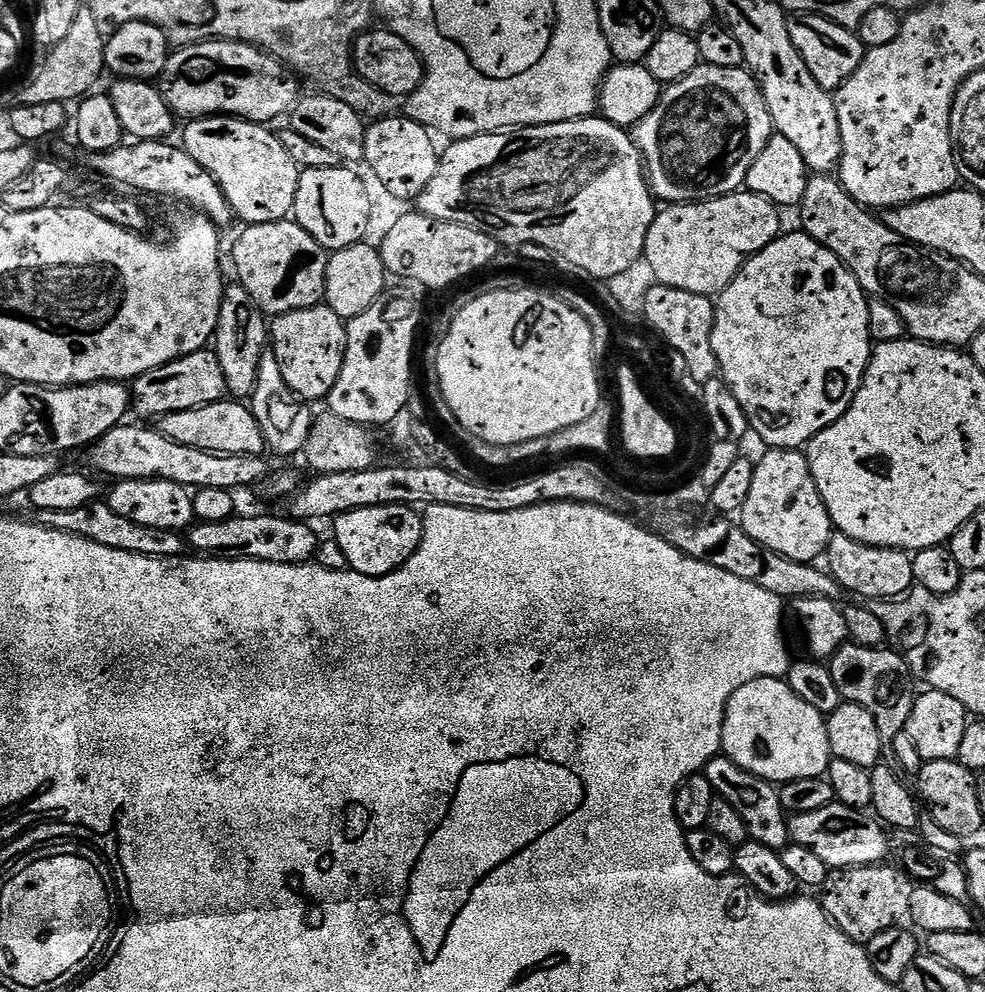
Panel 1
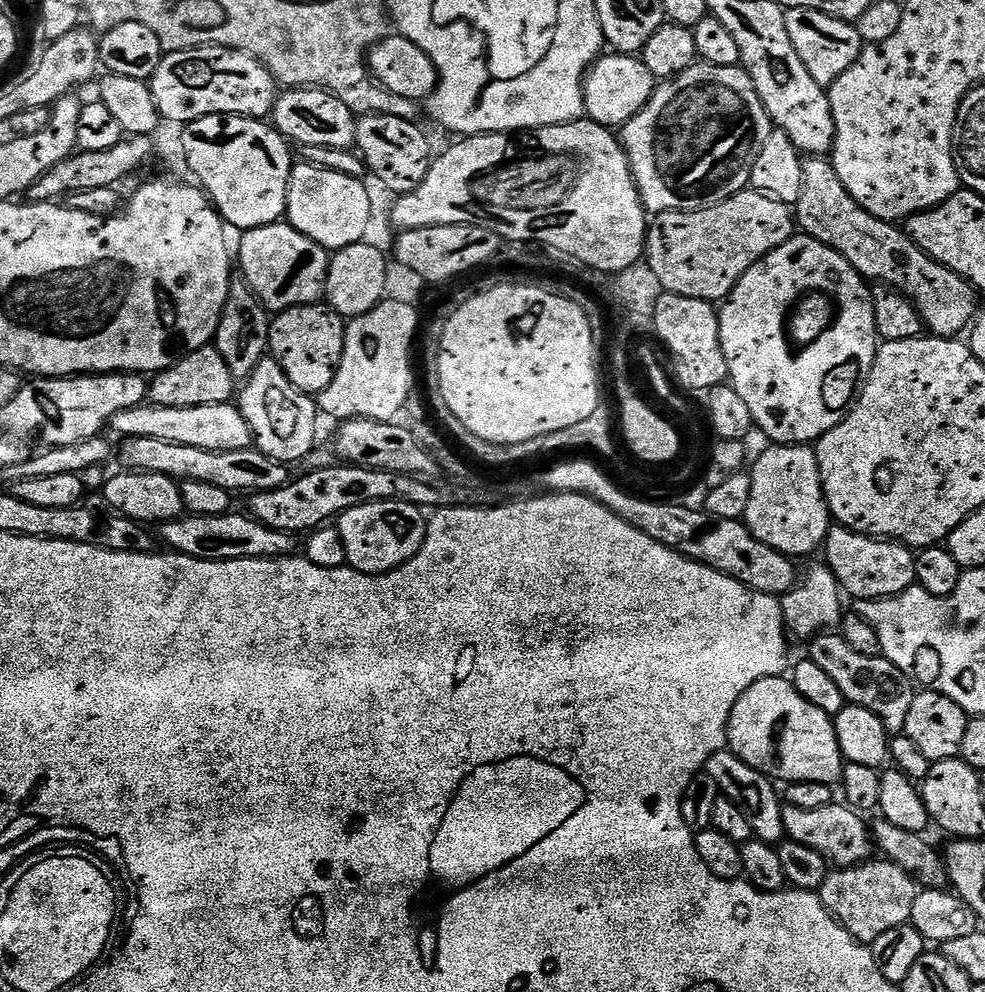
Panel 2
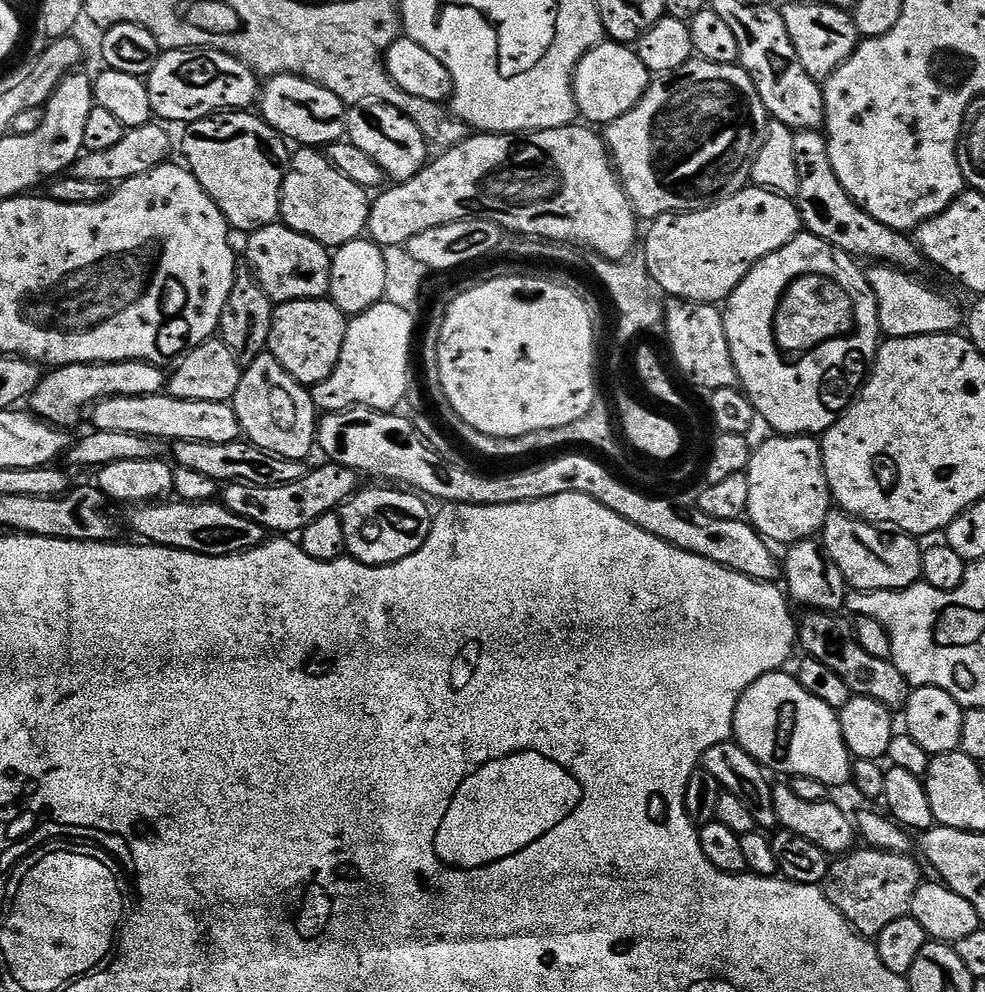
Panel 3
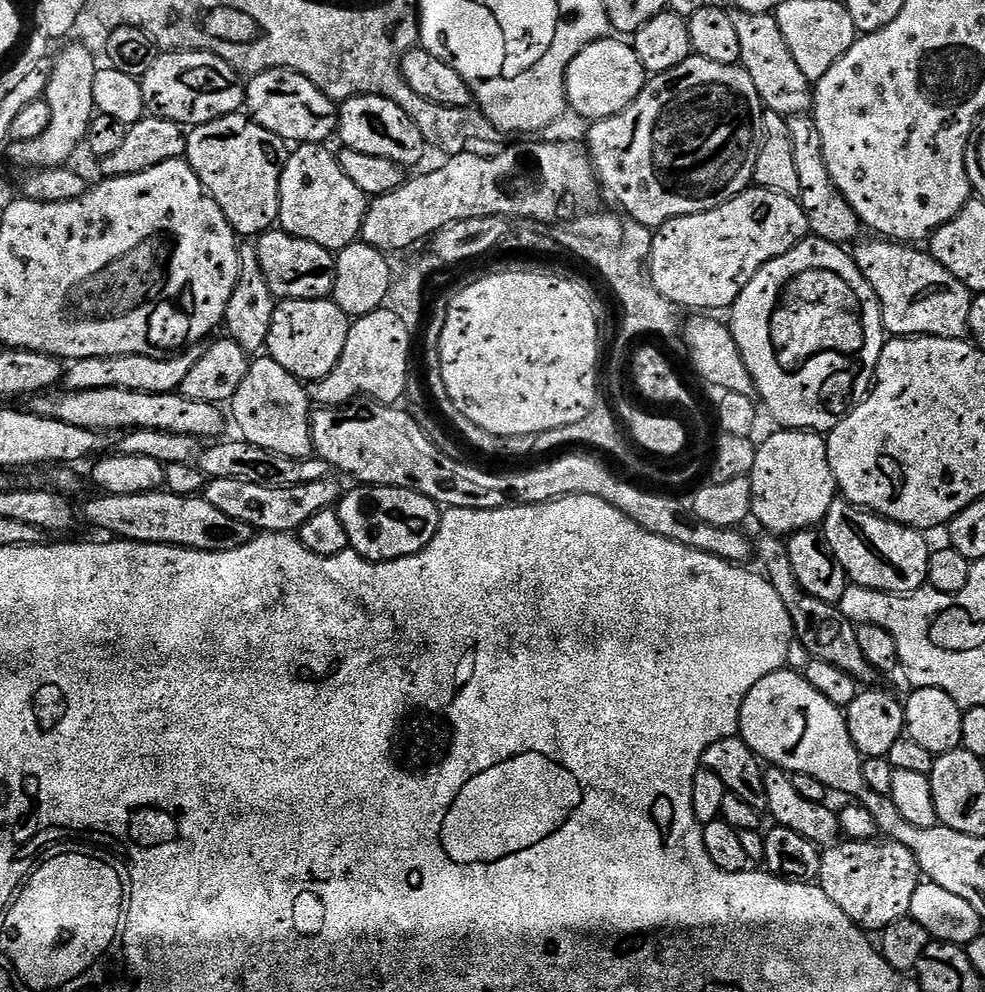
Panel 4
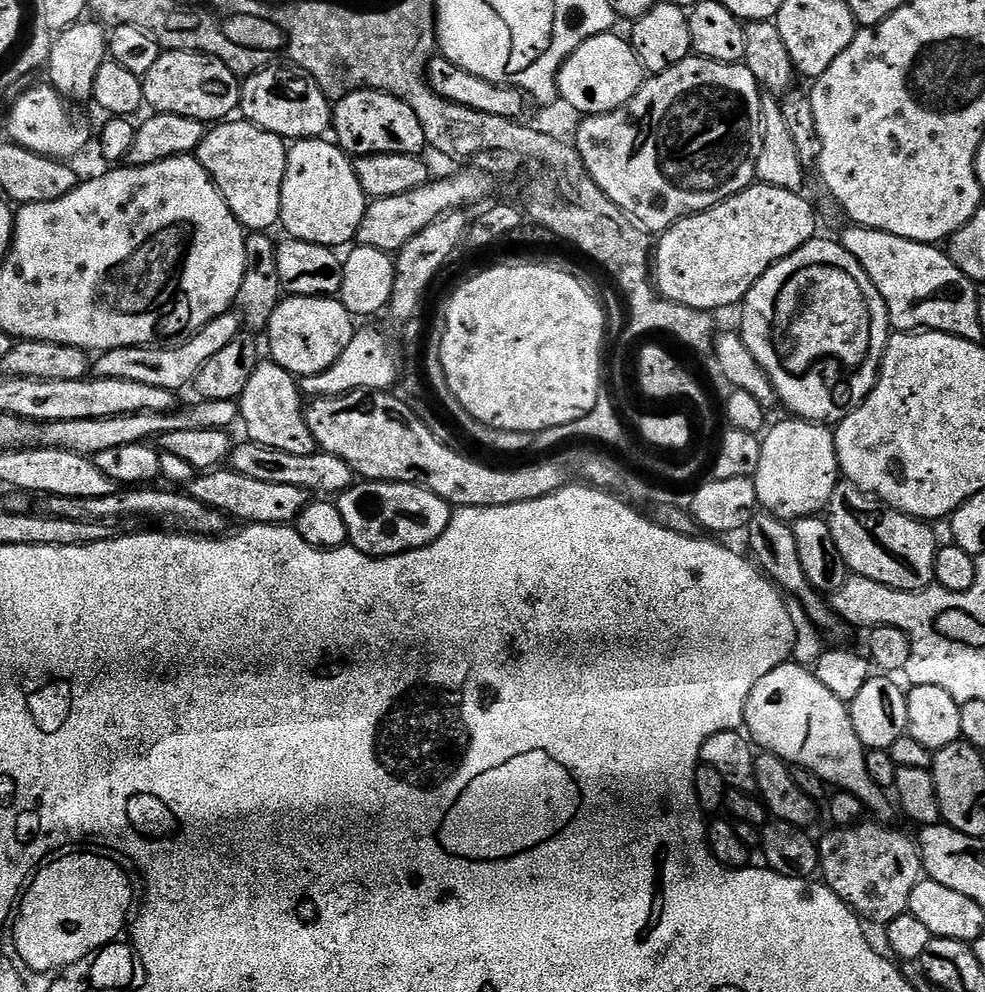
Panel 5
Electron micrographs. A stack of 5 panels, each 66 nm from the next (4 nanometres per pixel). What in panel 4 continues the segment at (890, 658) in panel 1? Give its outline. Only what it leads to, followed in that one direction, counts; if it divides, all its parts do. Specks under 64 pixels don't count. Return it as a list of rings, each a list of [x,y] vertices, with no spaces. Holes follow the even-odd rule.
[[[760,534],[754,540],[754,556],[764,566],[766,578],[774,590],[777,591],[782,604],[786,606],[787,613],[791,616],[793,624],[793,633],[797,641],[810,652],[808,653],[813,659],[824,662],[830,662],[844,670],[857,681],[864,682],[876,674],[875,668],[868,663],[864,651],[857,638],[857,627],[850,621],[837,605],[822,602],[821,599],[814,598],[806,594],[800,586],[791,569],[787,543],[774,534]]]

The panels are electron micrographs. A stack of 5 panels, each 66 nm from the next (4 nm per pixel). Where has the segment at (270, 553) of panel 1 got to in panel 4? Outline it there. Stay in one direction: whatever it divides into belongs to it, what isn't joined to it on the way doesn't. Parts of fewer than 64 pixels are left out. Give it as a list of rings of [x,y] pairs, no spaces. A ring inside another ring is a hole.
[[[167,490],[147,492],[146,494],[96,494],[93,500],[82,504],[82,520],[101,528],[104,532],[112,532],[113,537],[122,540],[133,540],[139,544],[173,544],[179,548],[193,548],[199,552],[225,552],[244,546],[250,542],[254,529],[246,522],[238,522],[238,518],[229,518],[222,510],[210,506],[203,495],[183,496]]]

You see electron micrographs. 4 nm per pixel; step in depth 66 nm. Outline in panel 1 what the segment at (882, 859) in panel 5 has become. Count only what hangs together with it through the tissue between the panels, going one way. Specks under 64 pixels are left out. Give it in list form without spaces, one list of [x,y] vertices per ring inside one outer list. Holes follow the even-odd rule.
[[[891,863],[871,864],[861,868],[838,868],[829,871],[818,899],[826,914],[855,944],[867,946],[878,934],[903,925],[909,919],[910,894],[914,881],[903,868]]]

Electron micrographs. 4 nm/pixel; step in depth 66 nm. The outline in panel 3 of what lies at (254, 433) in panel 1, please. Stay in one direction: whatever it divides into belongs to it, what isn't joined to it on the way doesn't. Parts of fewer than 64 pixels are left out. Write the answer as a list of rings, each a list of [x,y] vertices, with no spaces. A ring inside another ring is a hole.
[[[167,394],[159,396],[109,396],[90,409],[91,427],[95,431],[110,430],[114,434],[138,434],[161,442],[206,442],[229,444],[240,440],[242,431],[231,403],[190,402]]]

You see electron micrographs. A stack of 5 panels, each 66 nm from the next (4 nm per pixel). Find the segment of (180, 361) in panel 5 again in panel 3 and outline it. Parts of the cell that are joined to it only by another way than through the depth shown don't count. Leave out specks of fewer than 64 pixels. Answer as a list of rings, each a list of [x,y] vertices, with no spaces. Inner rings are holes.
[[[141,360],[126,362],[110,362],[109,364],[71,364],[45,371],[40,378],[40,384],[30,397],[31,411],[39,419],[65,430],[71,429],[71,424],[80,420],[80,415],[87,413],[93,404],[106,400],[109,396],[159,396],[166,388],[166,372],[161,365],[147,364]]]

